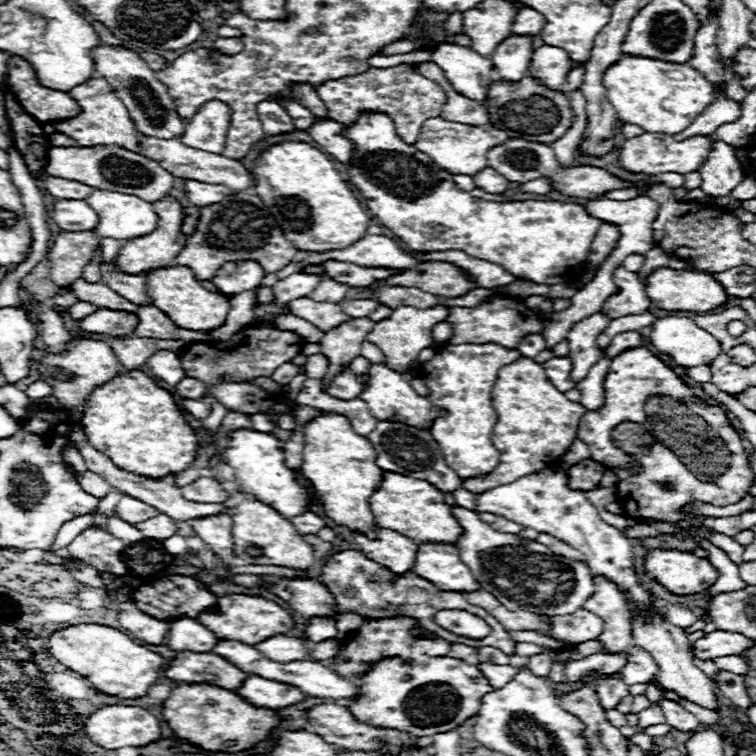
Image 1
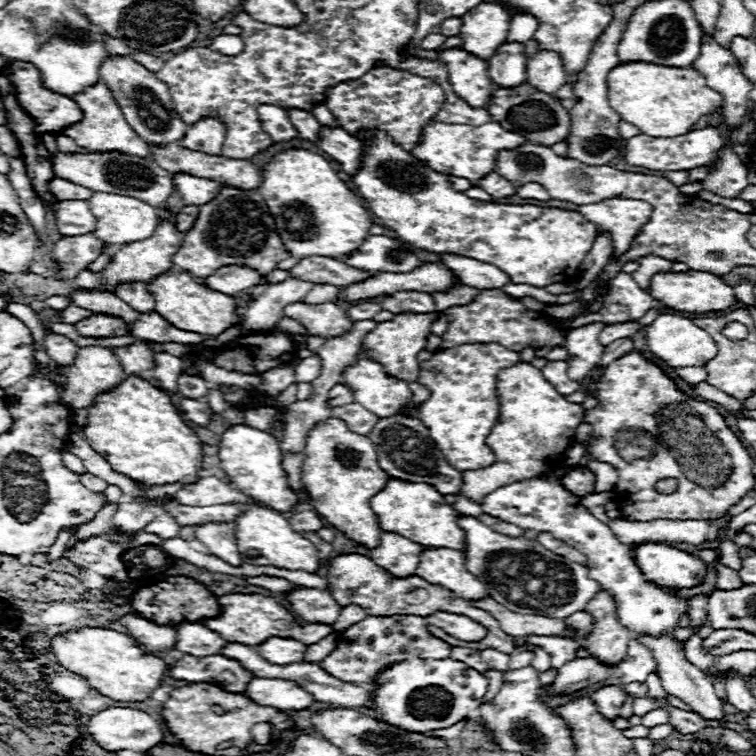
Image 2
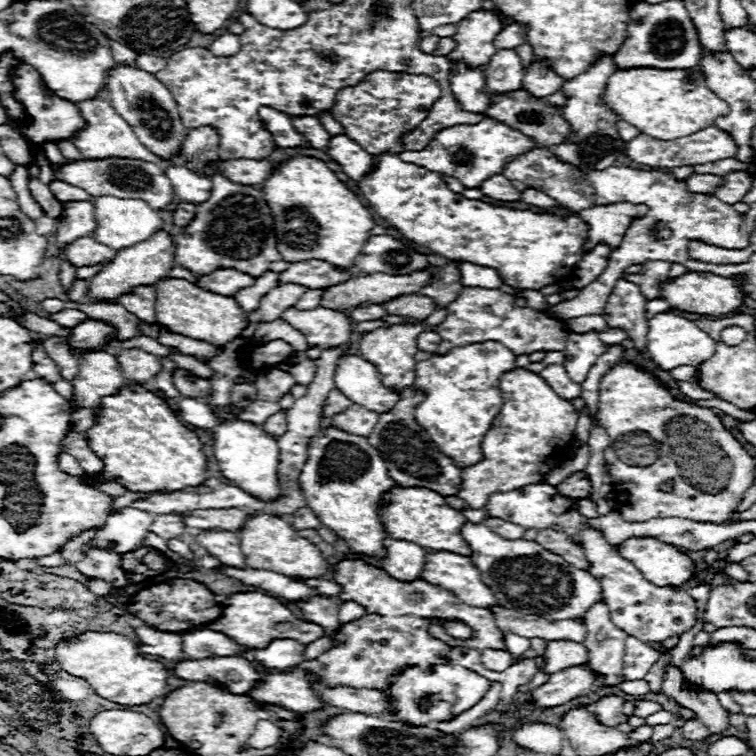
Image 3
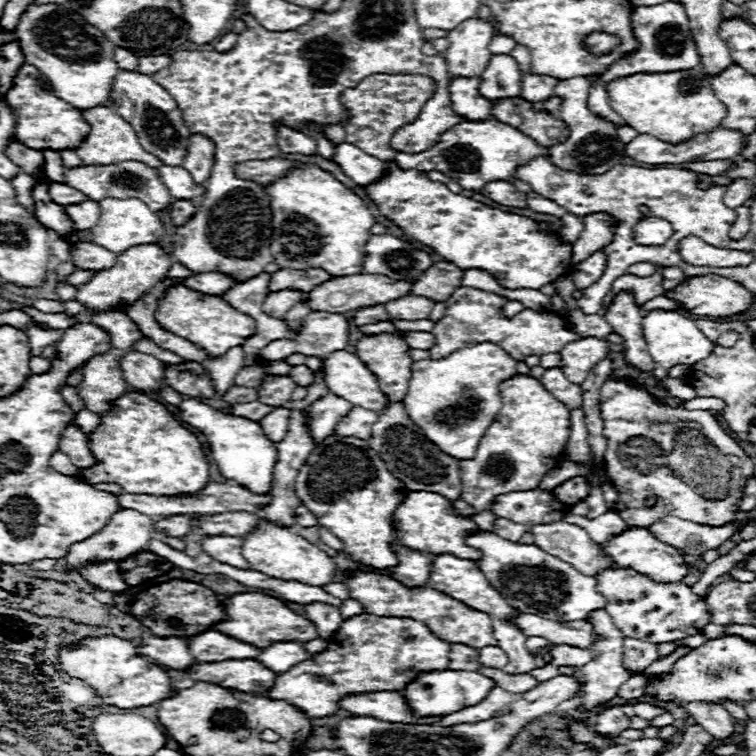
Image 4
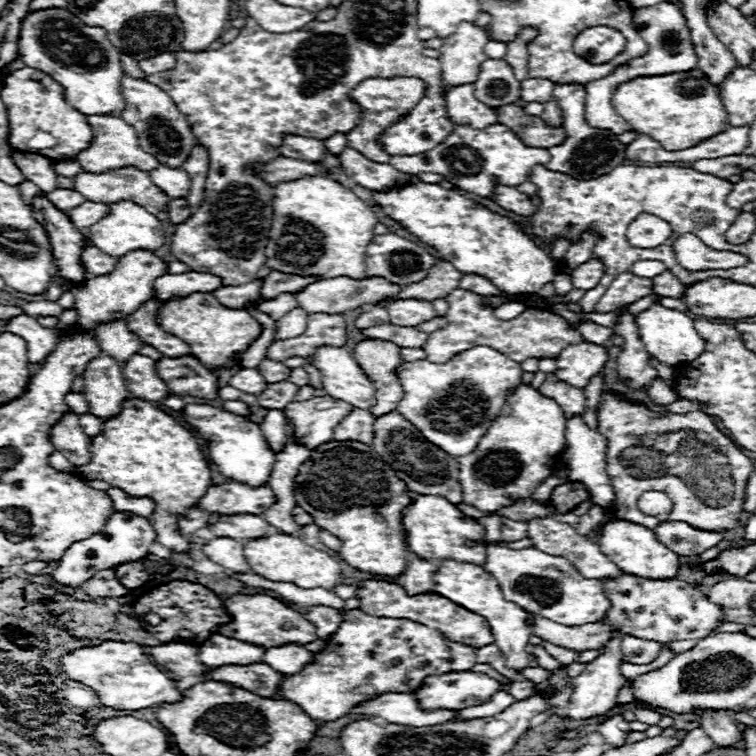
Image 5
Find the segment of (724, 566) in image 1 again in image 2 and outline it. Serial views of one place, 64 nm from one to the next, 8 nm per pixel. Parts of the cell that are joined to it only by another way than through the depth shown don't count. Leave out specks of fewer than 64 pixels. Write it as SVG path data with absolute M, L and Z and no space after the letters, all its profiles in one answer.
M720 556L716 558L716 562L718 562L716 564L716 588L718 590L732 590L732 588L740 588L744 584L740 580L738 572L734 572L732 568L728 568L720 562Z

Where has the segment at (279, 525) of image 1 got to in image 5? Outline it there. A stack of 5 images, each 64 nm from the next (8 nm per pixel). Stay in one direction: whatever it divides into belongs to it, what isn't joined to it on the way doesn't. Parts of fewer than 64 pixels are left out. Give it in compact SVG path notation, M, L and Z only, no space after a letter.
M284 532L248 540L244 544L244 556L252 572L258 572L260 576L266 576L268 580L292 582L292 584L298 584L300 588L326 588L326 590L332 590L336 584L340 584L340 564L336 558Z

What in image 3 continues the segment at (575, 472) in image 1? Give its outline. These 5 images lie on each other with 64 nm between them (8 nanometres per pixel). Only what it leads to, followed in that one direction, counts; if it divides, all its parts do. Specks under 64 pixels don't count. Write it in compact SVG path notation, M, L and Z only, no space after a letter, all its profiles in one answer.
M574 472L564 482L558 484L558 490L562 490L562 494L570 496L572 500L582 500L582 498L590 496L592 484L590 484L590 478L586 472Z

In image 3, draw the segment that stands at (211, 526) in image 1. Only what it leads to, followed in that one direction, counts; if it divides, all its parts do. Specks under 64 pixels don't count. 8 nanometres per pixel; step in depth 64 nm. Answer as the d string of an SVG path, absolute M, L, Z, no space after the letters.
M204 530L196 536L196 540L208 550L208 554L216 556L220 562L234 566L234 568L246 568L244 556L238 548L238 534L236 532Z

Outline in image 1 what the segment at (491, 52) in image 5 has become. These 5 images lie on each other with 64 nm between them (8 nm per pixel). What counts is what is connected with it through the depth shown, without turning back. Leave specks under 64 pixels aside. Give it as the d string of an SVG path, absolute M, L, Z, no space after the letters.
M522 6L518 10L518 16L514 18L512 34L518 32L518 34L530 34L530 36L534 36L534 34L538 34L544 28L544 24L546 24L546 18L540 12L536 12L530 6Z

